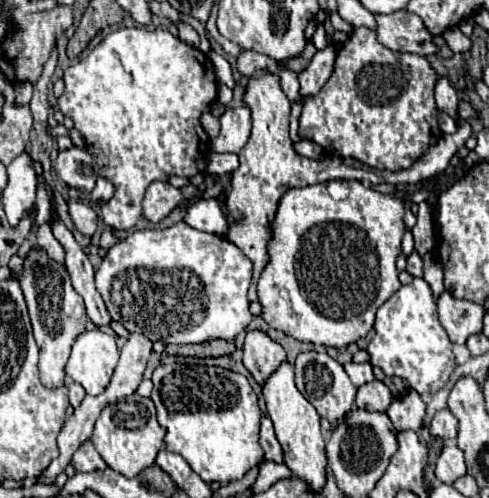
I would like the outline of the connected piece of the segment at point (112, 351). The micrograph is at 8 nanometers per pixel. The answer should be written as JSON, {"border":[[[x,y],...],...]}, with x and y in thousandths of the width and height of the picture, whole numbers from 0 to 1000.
{"border":[[[204,661],[172,665],[155,677],[147,693],[147,713],[135,729],[135,757],[168,773],[180,793],[204,793],[217,781],[217,769],[225,769],[225,753],[233,749],[237,729],[241,729],[241,697],[233,677]]]}

